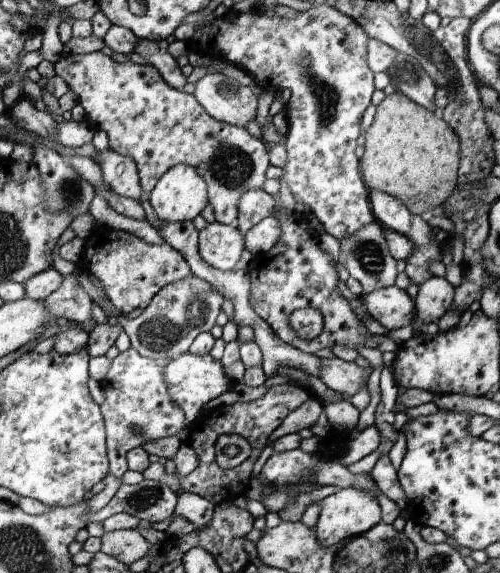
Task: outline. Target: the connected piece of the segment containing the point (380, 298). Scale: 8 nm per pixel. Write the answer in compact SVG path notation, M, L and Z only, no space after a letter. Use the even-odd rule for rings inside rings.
M396 285L363 293L362 299L367 305L367 313L389 331L395 332L409 324L416 324L411 298Z

